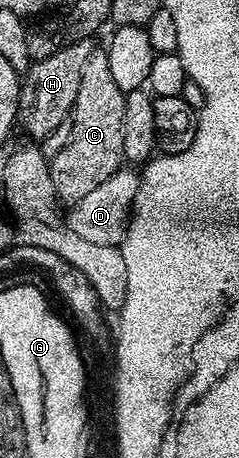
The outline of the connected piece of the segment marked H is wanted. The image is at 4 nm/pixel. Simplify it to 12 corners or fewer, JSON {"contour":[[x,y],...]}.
{"contour":[[74,42],[25,70],[20,125],[42,142],[68,120],[84,63]]}

